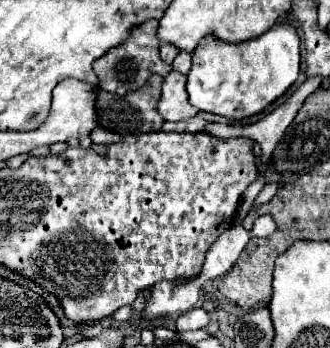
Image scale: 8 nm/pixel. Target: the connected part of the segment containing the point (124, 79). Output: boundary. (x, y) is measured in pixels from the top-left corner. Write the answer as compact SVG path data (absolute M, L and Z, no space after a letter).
M147 20L143 24L133 26L133 30L129 30L129 36L127 36L127 40L123 44L111 48L107 54L103 54L101 58L97 58L93 62L93 70L95 70L97 78L99 78L97 86L101 90L107 90L107 92L123 96L129 90L141 88L151 74L167 76L171 72L171 66L165 64L159 58L159 40L155 38L157 26L159 26L157 20Z

